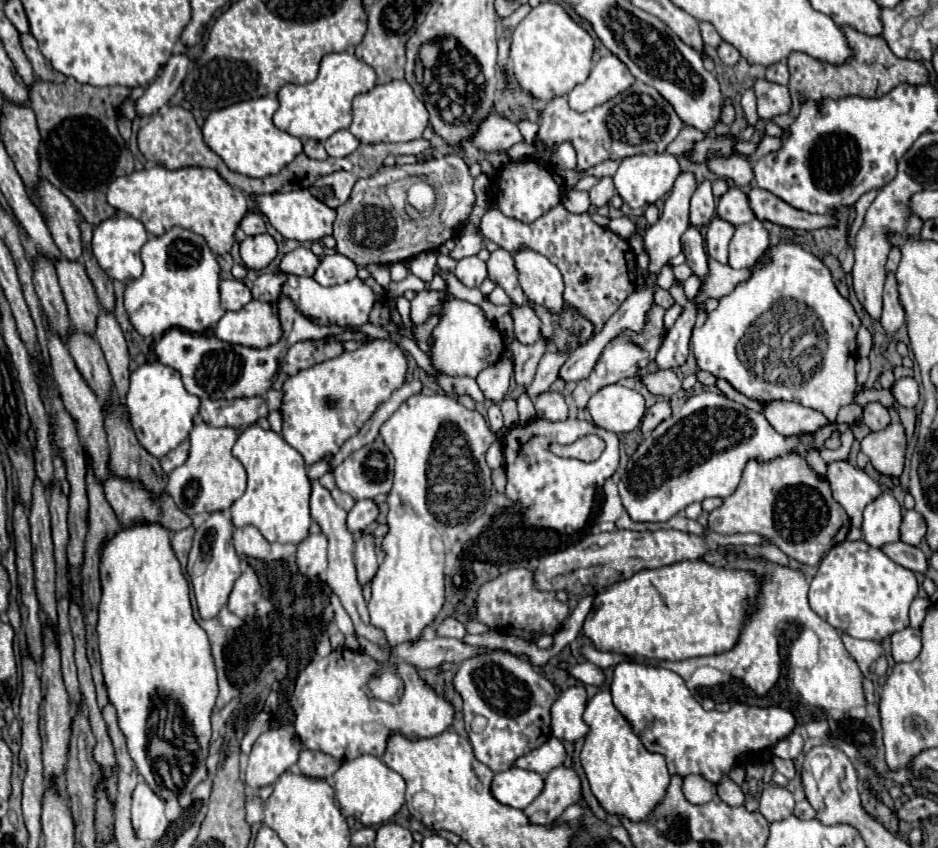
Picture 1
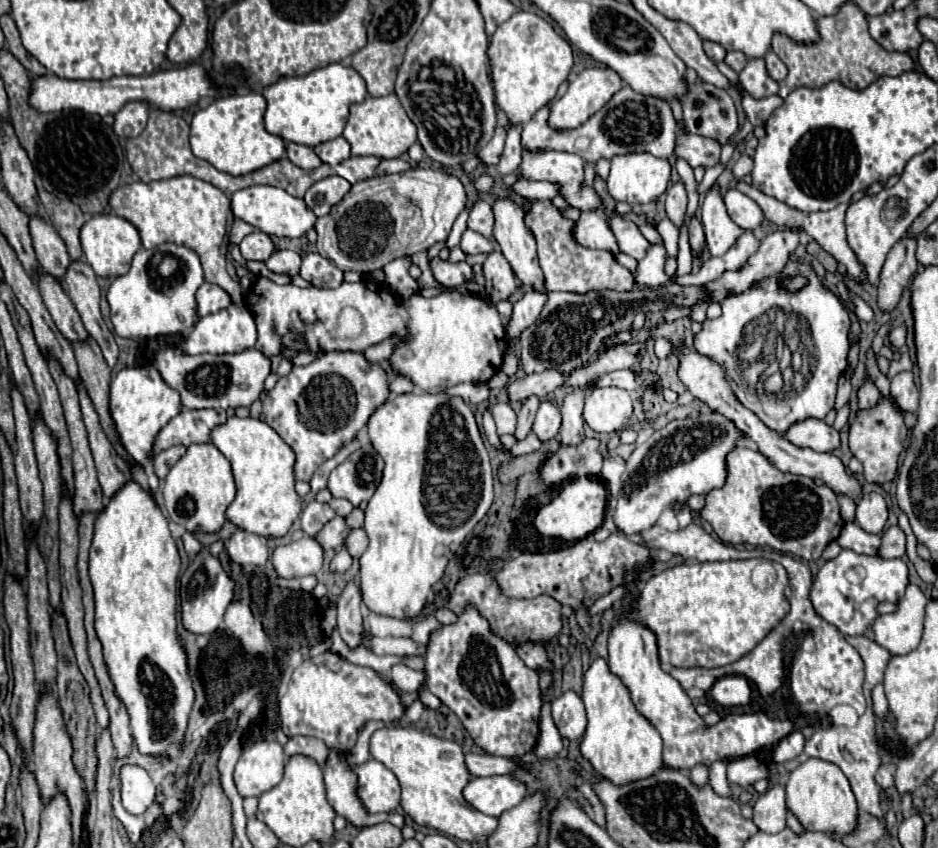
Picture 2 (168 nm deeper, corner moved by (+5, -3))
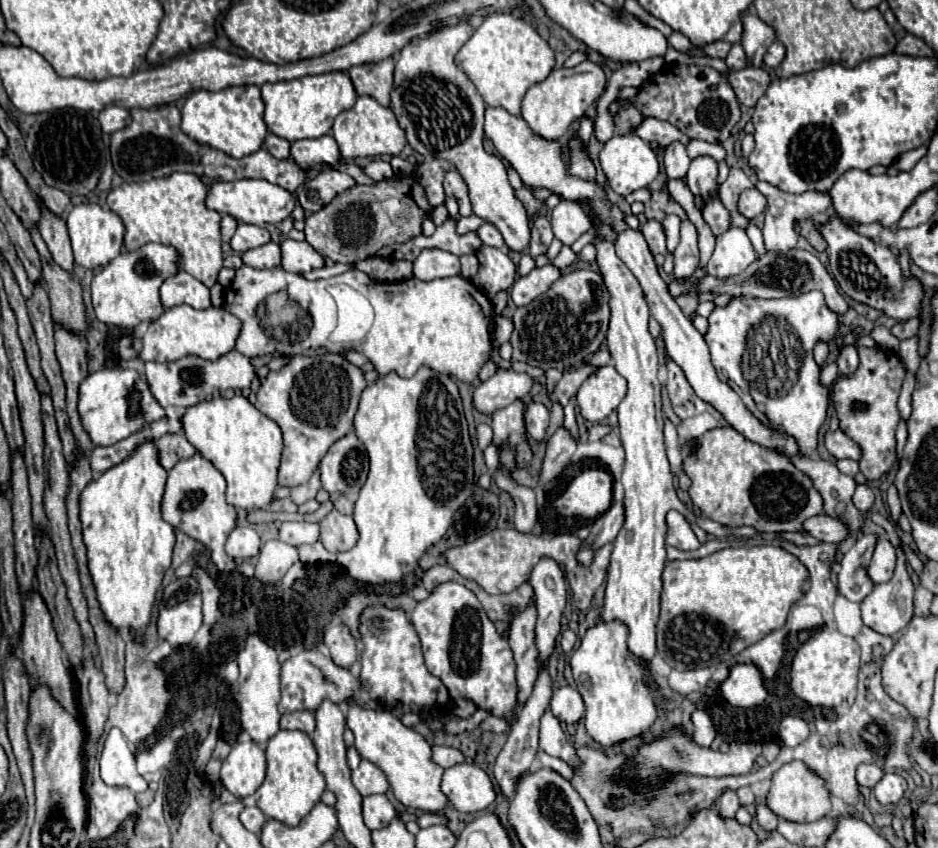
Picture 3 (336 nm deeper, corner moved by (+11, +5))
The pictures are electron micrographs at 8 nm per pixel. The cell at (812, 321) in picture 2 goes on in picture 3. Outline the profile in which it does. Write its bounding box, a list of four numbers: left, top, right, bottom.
[704,291,840,457]

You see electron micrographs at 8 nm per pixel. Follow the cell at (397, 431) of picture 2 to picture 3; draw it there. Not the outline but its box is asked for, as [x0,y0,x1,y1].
[332,367,476,583]

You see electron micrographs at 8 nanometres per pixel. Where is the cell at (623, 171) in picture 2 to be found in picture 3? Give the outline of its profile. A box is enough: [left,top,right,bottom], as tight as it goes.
[600,135,660,197]

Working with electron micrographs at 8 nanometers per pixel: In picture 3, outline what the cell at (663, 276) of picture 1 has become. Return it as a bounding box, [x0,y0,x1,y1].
[708,227,756,279]

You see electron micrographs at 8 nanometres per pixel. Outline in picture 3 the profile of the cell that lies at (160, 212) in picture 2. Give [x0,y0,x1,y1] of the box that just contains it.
[108,171,222,287]

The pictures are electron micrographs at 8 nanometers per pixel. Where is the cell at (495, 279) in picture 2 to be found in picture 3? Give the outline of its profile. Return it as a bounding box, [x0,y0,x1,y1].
[474,245,516,299]

